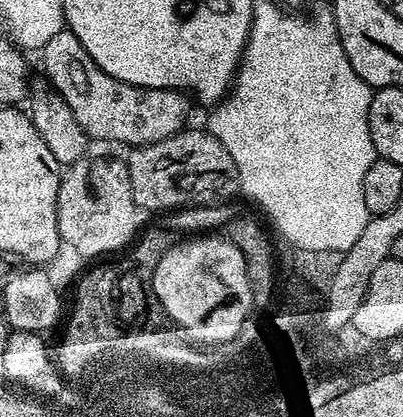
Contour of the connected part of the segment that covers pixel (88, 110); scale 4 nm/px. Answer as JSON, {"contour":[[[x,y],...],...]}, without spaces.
{"contour":[[[68,27],[59,35],[51,38],[39,51],[41,65],[45,68],[44,76],[48,84],[56,89],[63,99],[67,99],[67,107],[75,114],[79,127],[94,142],[118,141],[124,147],[136,147],[159,143],[171,135],[186,128],[191,101],[179,89],[148,89],[135,87],[131,83],[123,83],[123,79],[115,79],[107,75],[87,55],[83,43],[75,39]]]}

